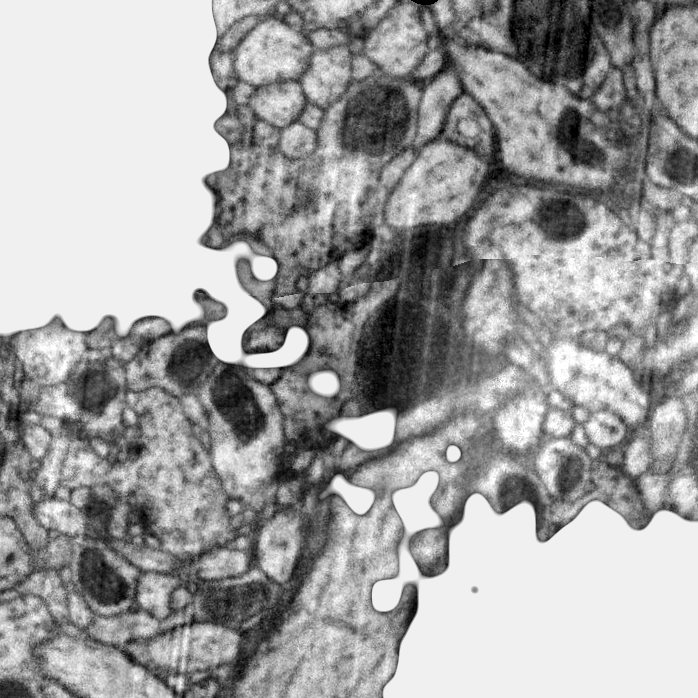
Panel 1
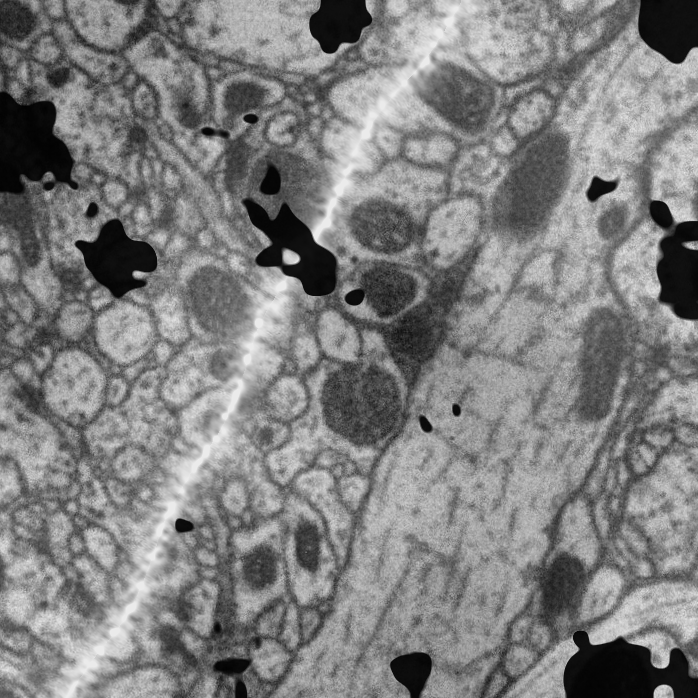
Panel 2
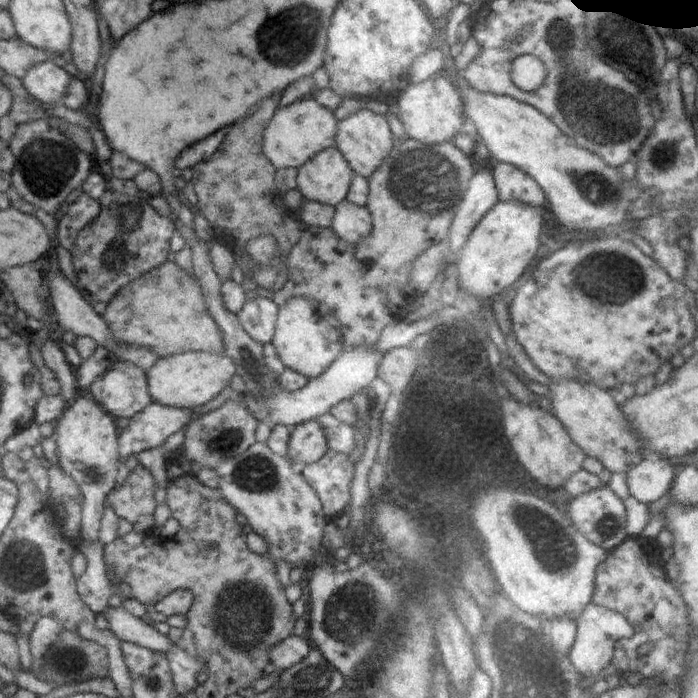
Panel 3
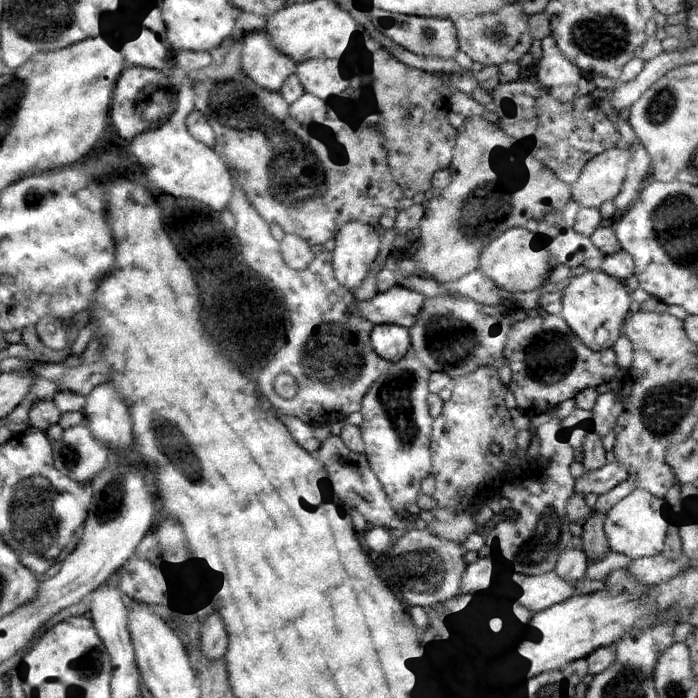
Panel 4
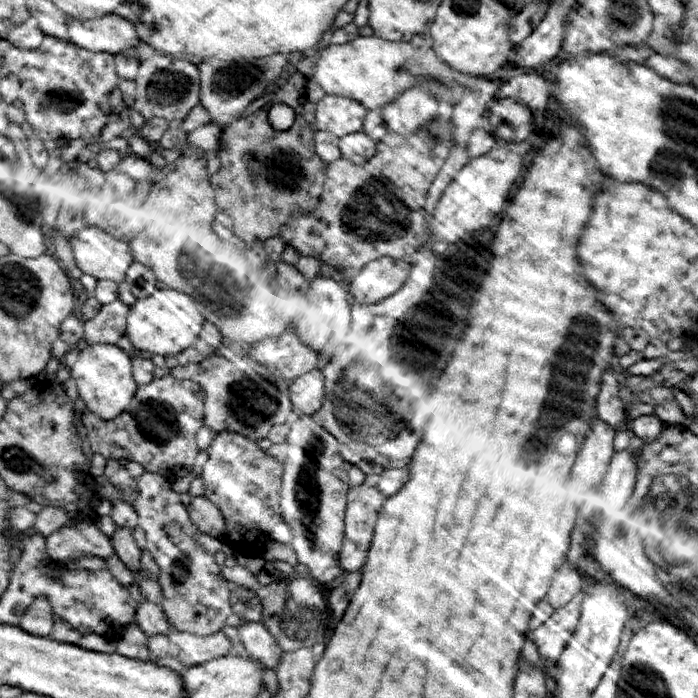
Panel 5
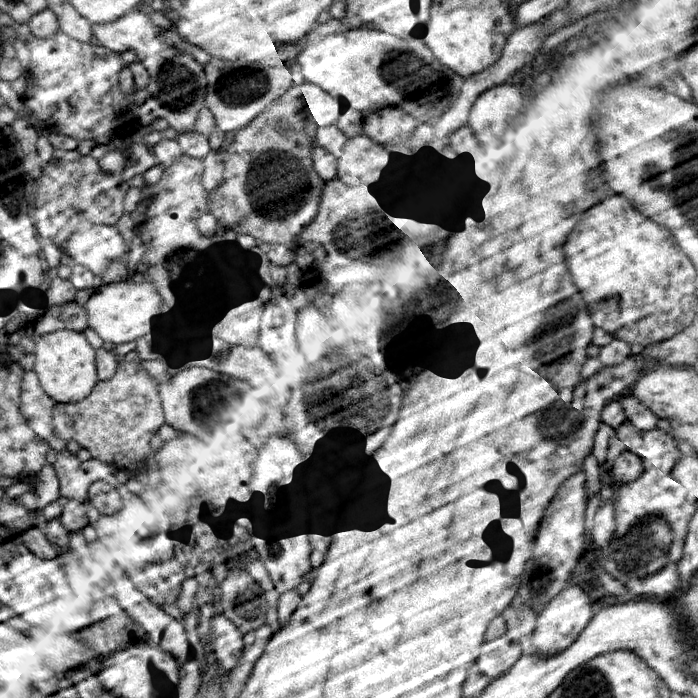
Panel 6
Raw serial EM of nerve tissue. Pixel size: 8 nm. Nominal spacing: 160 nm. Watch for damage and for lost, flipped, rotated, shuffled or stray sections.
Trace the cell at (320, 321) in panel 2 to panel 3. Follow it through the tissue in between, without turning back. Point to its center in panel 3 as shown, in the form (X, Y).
(309, 338)

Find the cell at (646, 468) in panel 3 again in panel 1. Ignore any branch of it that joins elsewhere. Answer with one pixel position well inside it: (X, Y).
(604, 429)

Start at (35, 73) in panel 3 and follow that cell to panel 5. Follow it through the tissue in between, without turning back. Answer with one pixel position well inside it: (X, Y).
(115, 35)

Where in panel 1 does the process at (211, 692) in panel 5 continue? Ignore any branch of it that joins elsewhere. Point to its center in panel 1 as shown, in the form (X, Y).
(198, 647)

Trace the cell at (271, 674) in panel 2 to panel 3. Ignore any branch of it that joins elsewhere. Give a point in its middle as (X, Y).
(187, 672)

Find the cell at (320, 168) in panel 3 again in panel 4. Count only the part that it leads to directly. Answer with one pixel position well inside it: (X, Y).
(324, 79)

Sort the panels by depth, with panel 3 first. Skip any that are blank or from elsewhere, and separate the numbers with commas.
3, 1, 4, 5, 6, 2

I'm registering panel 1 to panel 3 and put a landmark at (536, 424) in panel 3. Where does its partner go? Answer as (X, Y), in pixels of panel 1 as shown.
(501, 355)

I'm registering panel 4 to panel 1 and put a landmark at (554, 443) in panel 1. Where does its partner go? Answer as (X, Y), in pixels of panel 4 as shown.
(89, 415)

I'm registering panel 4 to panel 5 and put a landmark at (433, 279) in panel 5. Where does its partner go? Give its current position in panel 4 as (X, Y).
(243, 254)

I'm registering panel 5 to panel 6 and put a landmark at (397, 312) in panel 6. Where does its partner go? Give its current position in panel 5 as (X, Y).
(406, 308)

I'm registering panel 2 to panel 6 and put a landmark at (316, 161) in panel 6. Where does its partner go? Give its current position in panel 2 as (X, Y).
(318, 167)

